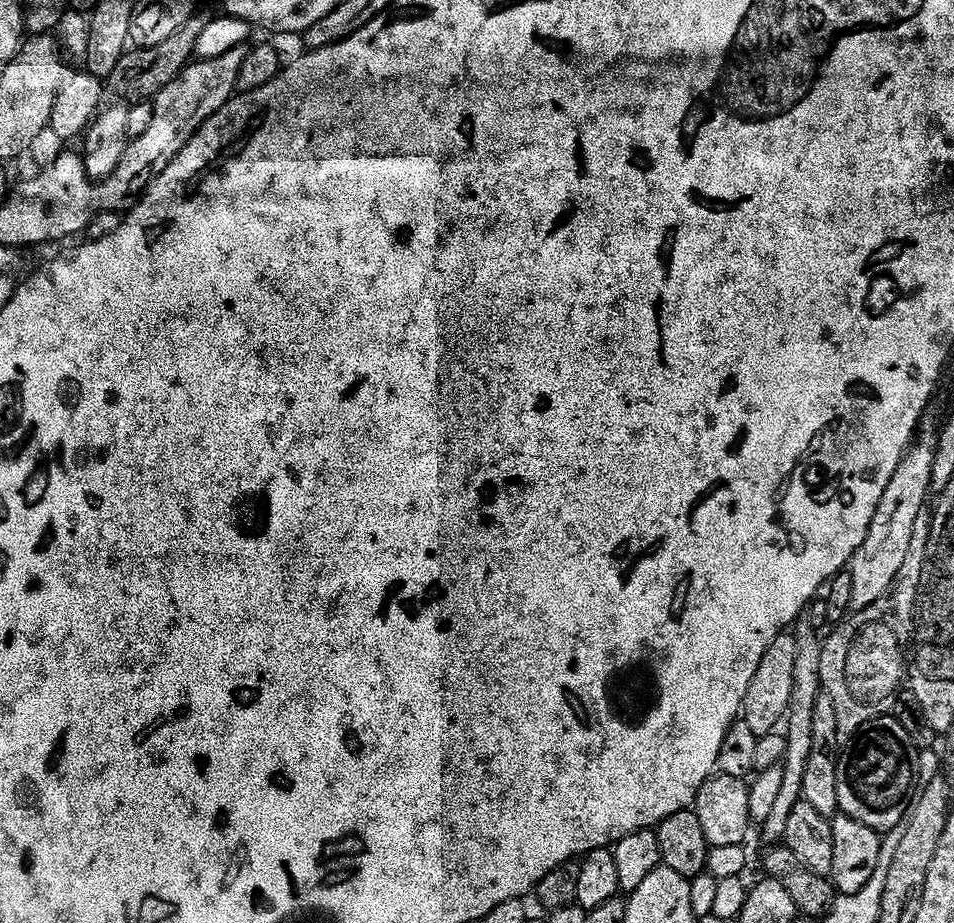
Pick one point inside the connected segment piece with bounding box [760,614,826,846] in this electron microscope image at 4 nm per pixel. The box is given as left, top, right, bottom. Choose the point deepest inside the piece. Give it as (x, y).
(808, 674)

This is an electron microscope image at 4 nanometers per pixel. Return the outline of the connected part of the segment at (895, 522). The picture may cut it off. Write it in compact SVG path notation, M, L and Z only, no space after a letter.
M932 434L922 436L908 449L898 470L894 470L894 478L890 478L890 486L886 486L886 494L882 494L882 502L878 502L878 510L870 522L870 530L866 534L862 546L858 546L858 550L852 555L850 571L847 573L850 578L852 612L860 612L863 608L874 606L874 602L878 602L878 598L882 598L882 594L886 594L886 590L890 590L890 582L894 582L894 578L898 578L898 570L902 570L902 562L910 550L910 538L914 538L914 522L918 522L918 514L926 511L927 504L924 503L928 498L930 499L932 491L931 470L935 464L937 437Z

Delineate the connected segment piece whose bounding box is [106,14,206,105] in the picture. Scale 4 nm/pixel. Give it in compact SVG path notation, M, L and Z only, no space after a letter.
M197 14L178 30L178 34L173 34L171 38L166 38L157 48L136 48L125 52L122 62L114 70L114 74L106 81L106 88L117 101L127 102L129 105L151 101L170 82L174 82L180 77L181 72L193 63L198 46L198 36L202 34L206 23L205 17Z

